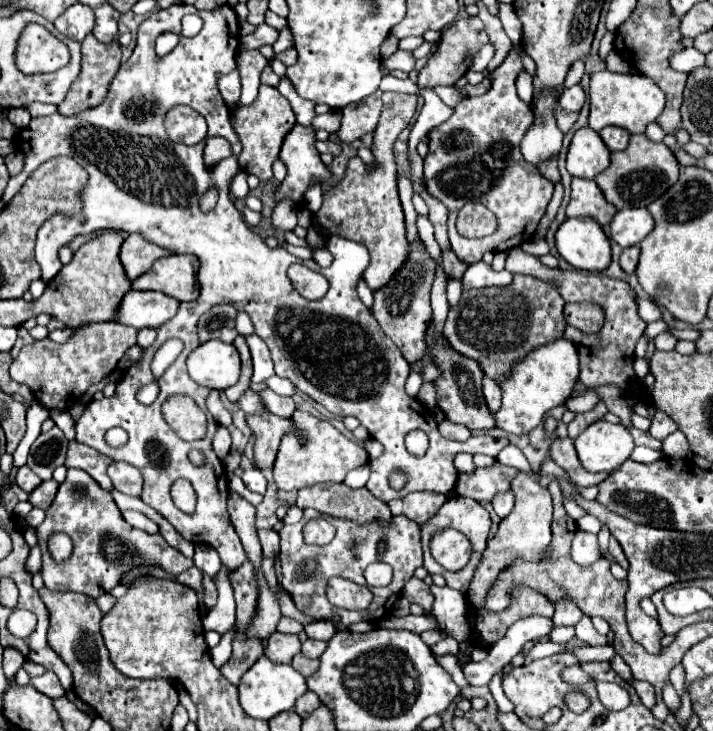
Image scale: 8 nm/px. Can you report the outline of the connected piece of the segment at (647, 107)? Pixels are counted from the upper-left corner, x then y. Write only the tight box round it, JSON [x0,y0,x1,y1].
[588,70,666,134]

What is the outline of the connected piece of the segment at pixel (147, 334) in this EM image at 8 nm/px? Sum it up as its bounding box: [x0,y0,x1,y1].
[138,328,158,348]

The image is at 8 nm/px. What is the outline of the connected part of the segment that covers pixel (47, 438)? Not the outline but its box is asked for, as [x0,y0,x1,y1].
[28,428,68,480]

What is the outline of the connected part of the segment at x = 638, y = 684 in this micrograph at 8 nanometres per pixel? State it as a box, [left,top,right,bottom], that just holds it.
[630,680,654,708]

